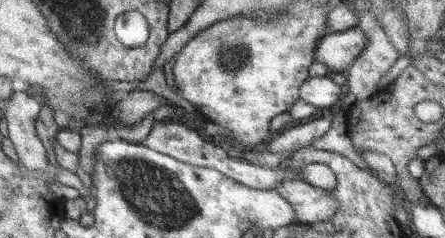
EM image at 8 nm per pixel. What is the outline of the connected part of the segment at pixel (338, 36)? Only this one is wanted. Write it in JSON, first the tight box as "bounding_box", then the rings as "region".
{"bounding_box":[315,26,367,73],"region":[[[355,26],[344,32],[327,34],[318,44],[315,60],[327,65],[331,72],[344,73],[367,46],[366,33]]]}

